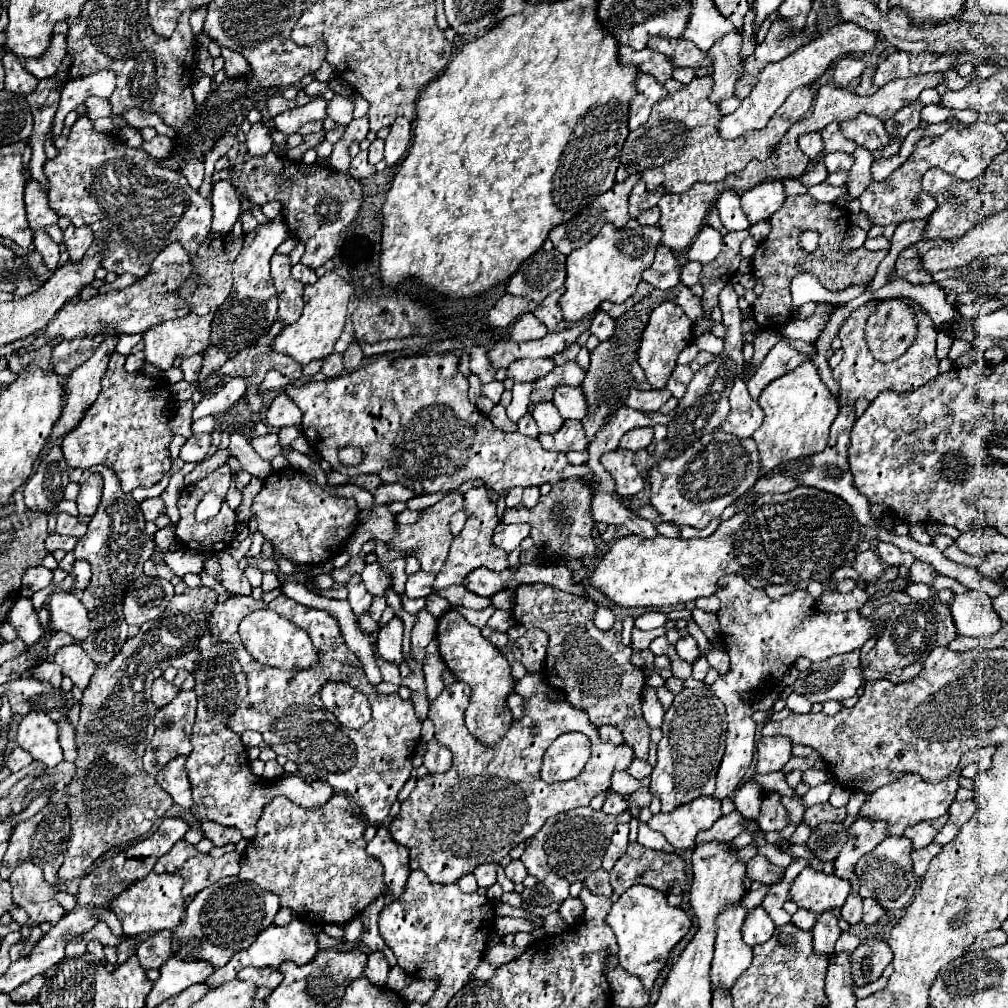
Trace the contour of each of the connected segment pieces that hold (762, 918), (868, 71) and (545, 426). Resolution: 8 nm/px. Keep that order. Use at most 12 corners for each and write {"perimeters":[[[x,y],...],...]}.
{"perimeters":[[[761,906],[747,912],[741,934],[745,944],[767,942],[775,930]],[[867,67],[861,74],[861,84],[855,88],[859,96],[871,96],[879,86],[873,84],[875,70]],[[553,402],[529,404],[541,434],[557,432],[563,418]]]}

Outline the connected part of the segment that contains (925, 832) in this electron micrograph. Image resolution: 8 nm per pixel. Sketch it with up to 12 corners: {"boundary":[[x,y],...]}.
{"boundary":[[947,814],[905,828],[903,836],[913,850],[925,848],[947,822]]}

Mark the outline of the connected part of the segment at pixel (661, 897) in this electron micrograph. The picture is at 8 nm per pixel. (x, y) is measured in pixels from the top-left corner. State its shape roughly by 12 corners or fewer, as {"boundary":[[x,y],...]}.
{"boundary":[[631,886],[605,922],[619,964],[645,990],[691,928],[651,886]]}

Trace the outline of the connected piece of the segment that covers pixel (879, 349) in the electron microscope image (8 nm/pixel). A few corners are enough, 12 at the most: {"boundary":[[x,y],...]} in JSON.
{"boundary":[[887,300],[869,316],[871,354],[893,362],[911,346],[913,312]]}

